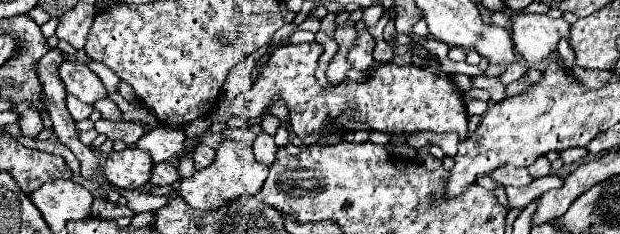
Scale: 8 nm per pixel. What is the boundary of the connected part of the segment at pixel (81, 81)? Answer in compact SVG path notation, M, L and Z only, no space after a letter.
M65 60L59 68L59 76L65 84L67 94L73 94L75 98L79 98L85 104L93 106L97 100L107 98L107 90L103 86L103 82L85 64Z

